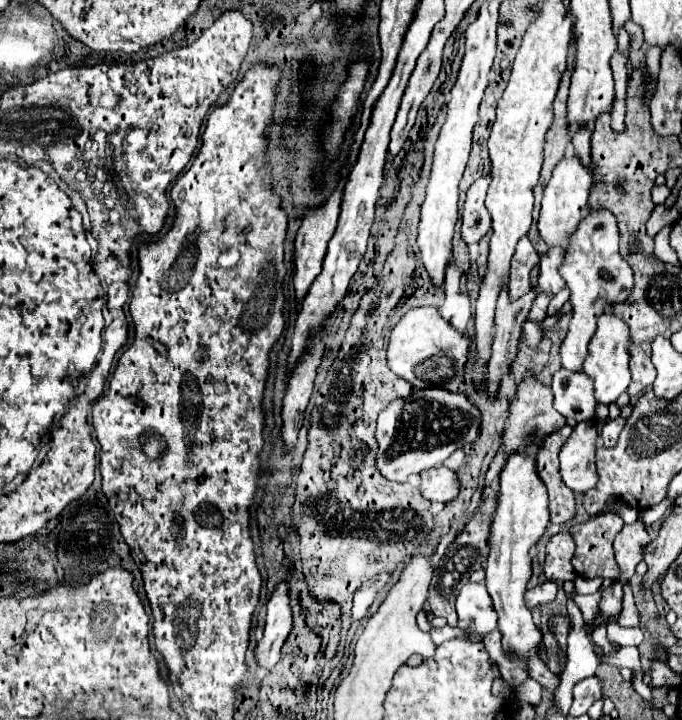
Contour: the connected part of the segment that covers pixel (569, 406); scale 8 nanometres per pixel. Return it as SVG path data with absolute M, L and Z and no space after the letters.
M565 368L553 374L551 390L555 394L555 410L575 422L593 420L597 400L593 396L593 380L583 372L569 372Z

